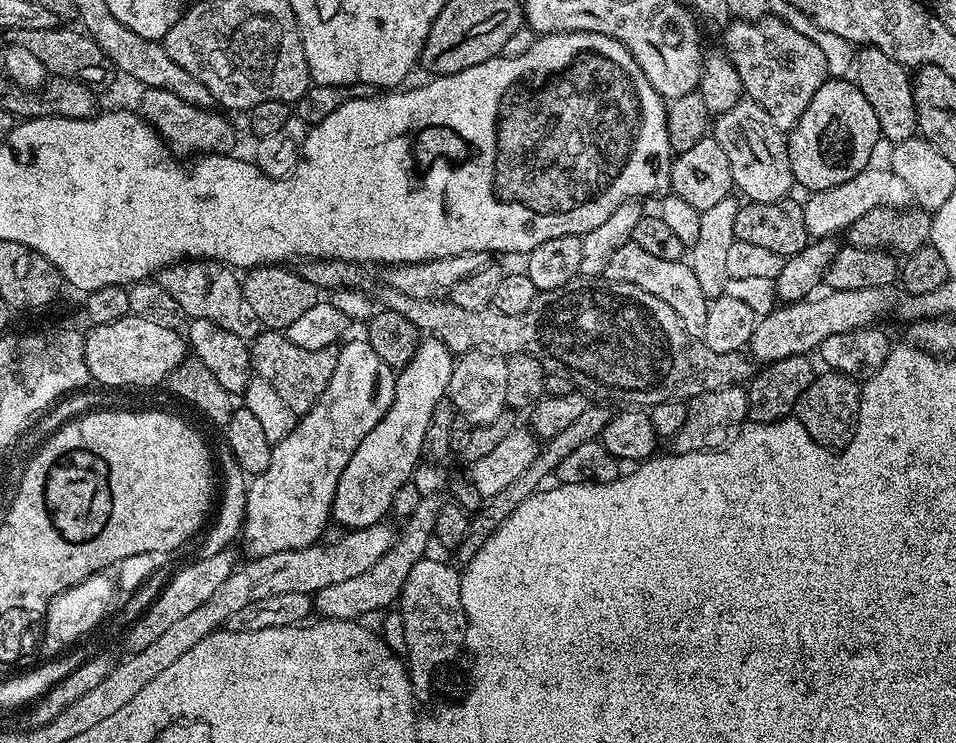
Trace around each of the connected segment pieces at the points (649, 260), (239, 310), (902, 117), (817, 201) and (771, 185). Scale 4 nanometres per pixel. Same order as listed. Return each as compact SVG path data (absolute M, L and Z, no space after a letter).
M634 243L618 246L614 258L606 266L603 279L611 282L617 280L623 284L633 284L650 294L654 298L662 298L666 306L670 306L682 318L684 328L690 335L697 338L703 337L706 330L706 310L708 309L709 297L702 294L702 286L698 286L698 278L694 278L694 270L691 264L684 260L667 260L658 258L642 246Z
M186 260L163 268L158 274L158 283L182 306L185 317L192 320L212 320L222 330L238 334L238 338L253 341L262 331L260 319L250 310L246 302L241 277L229 265L218 264L214 260Z
M865 45L855 53L854 82L866 95L878 117L881 137L892 144L911 140L917 131L912 79L907 67L894 62L882 50Z
M876 167L863 168L854 178L850 178L850 182L842 182L842 186L830 186L830 190L811 193L807 197L809 200L803 201L806 230L809 237L832 238L837 235L835 232L843 233L851 224L858 222L858 218L862 218L862 214L866 214L870 210L875 208L906 208L913 203L906 182L902 182L902 178L898 178L898 174L894 174L887 167Z
M743 99L734 110L726 110L721 116L715 117L710 128L710 135L722 146L722 151L726 153L726 159L730 161L730 174L735 191L741 197L747 198L751 202L778 202L789 195L788 192L794 188L792 179L792 167L790 166L790 154L788 153L788 142L785 133L774 126L770 114L762 110L753 100Z

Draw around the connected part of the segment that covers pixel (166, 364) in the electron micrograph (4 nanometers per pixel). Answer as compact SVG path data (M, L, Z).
M129 314L113 324L91 325L84 353L88 364L92 364L90 377L97 385L105 384L100 386L108 390L152 388L155 384L163 385L168 375L186 359L186 340L175 328L157 326L146 318Z

